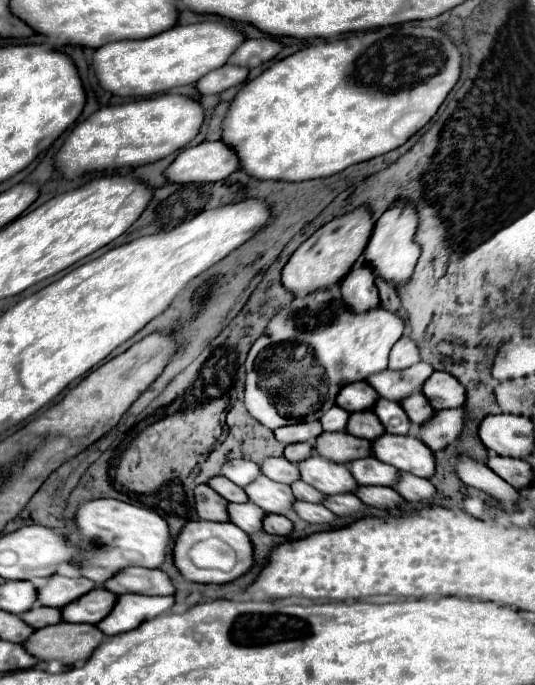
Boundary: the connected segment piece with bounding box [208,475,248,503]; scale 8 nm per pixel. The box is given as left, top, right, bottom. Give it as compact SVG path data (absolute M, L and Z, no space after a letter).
M222 475L210 479L208 485L210 485L214 491L218 491L224 499L228 499L228 501L232 501L232 503L246 503L246 501L248 501L244 489L238 487L238 485L234 485L234 483L230 483L230 481L228 481L226 477L222 477Z

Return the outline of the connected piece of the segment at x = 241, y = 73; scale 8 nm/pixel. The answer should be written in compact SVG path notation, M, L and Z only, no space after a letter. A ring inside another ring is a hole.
M224 65L220 69L210 71L206 77L198 81L198 89L202 95L222 93L234 85L240 85L248 79L250 69L248 67L236 67L236 65Z

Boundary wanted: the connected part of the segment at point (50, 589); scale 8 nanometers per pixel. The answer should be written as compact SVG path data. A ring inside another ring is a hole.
M52 575L44 587L38 589L38 603L40 605L54 605L58 609L66 607L68 603L76 601L78 597L90 593L96 589L94 581L86 577L62 577L62 575Z

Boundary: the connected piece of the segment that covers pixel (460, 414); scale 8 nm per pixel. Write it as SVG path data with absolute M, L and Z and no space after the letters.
M464 409L436 411L436 415L426 425L422 425L420 429L414 427L412 435L416 433L432 451L442 451L460 437L464 421L466 421Z

